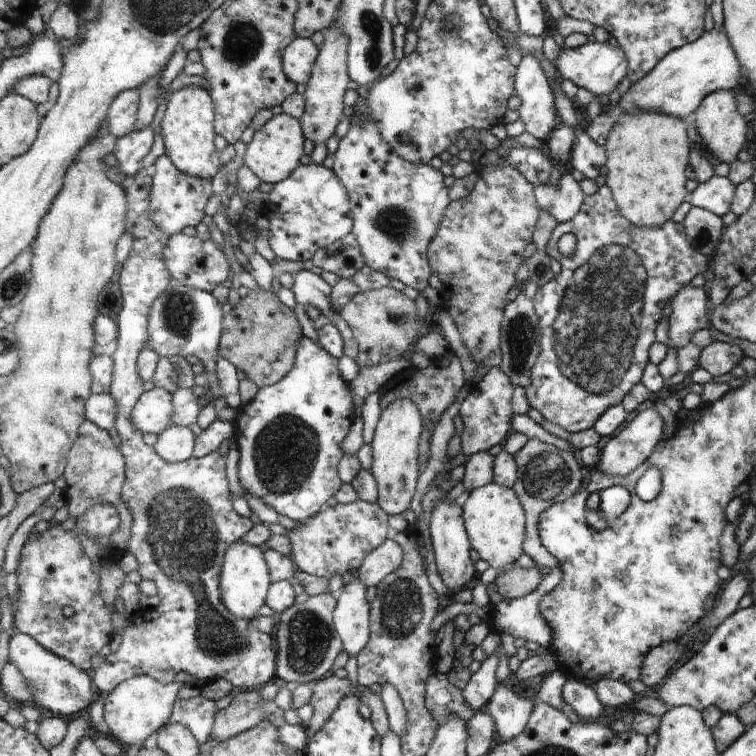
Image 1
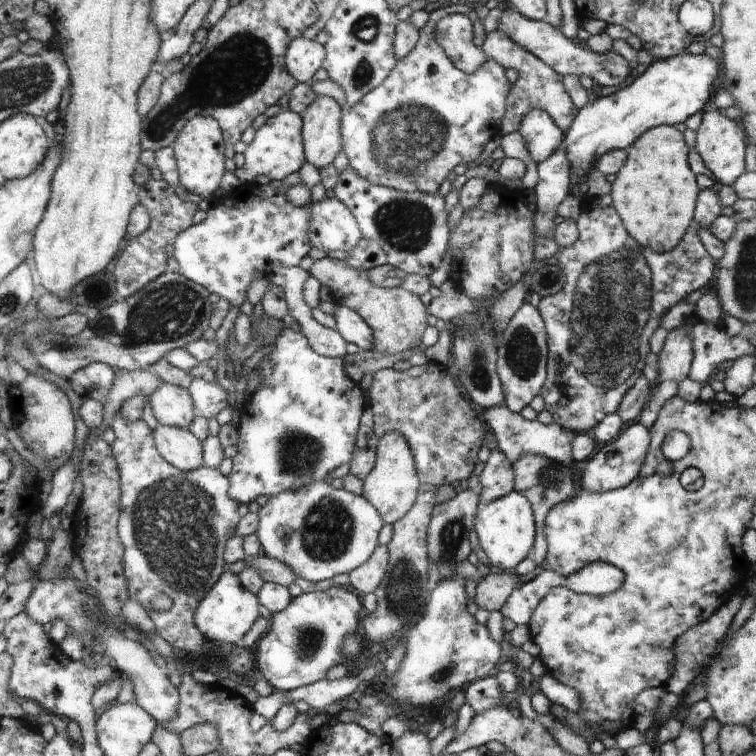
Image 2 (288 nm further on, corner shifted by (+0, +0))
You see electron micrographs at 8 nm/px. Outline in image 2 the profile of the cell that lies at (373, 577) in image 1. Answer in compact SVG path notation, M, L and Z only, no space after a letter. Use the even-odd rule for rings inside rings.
M377 546L373 556L365 564L355 568L353 574L349 574L351 586L355 588L355 592L369 594L369 592L377 590L379 584L383 582L383 578L387 576L387 572L389 572L387 564L389 564L389 548Z

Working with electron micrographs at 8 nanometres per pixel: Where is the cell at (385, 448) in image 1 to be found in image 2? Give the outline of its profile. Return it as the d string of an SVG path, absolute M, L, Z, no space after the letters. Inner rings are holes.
M387 432L377 440L377 452L375 452L375 466L363 480L363 494L375 508L379 508L379 516L385 524L395 524L401 520L415 504L415 492L417 490L417 478L413 468L413 452L407 444L407 438L401 432Z

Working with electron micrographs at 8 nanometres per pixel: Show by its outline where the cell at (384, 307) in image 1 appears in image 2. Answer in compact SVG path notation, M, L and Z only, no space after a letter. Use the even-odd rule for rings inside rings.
M331 258L317 260L309 268L309 276L315 276L321 282L321 286L327 286L339 304L353 308L369 324L369 328L373 330L373 344L369 352L395 356L409 348L421 346L419 338L425 328L425 314L427 314L423 304L411 292L405 292L399 286L391 290L371 286L371 280L365 274L367 272L355 270L345 260L331 260Z

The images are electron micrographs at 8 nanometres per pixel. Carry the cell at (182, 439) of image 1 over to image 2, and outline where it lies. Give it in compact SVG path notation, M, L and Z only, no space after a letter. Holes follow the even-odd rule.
M159 426L153 436L161 456L179 470L191 472L205 466L203 442L193 432L173 426Z

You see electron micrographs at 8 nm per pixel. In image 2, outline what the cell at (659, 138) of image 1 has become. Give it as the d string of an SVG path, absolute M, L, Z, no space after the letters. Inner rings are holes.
M673 126L651 128L625 152L625 164L617 170L609 194L615 212L639 246L651 248L653 252L671 252L671 248L675 248L687 232L691 218L695 218L693 204L697 204L695 196L699 196L695 178L687 168L687 146L683 136Z

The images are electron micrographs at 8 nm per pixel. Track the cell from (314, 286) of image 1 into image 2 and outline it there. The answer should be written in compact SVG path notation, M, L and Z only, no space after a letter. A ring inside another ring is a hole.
M335 300L335 322L337 322L337 330L343 334L343 338L351 344L355 344L359 350L371 350L373 344L373 330L369 328L369 324L349 306L343 306Z

